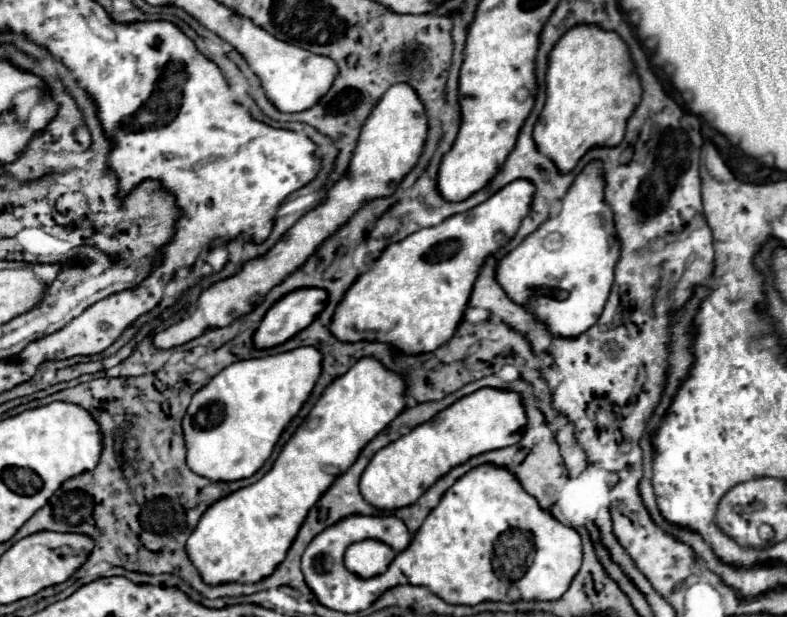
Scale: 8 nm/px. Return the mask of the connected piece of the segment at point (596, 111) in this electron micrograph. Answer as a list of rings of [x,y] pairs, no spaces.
[[[598,24],[570,28],[550,54],[546,72],[546,106],[534,126],[534,142],[554,160],[560,172],[570,172],[594,146],[620,144],[626,122],[642,98],[642,84],[628,44]]]

